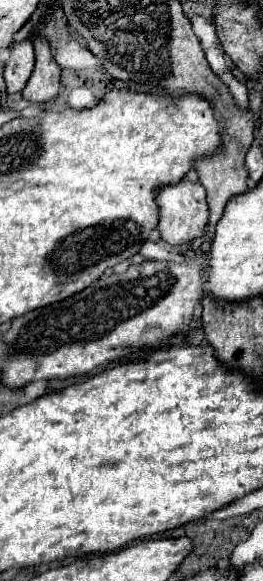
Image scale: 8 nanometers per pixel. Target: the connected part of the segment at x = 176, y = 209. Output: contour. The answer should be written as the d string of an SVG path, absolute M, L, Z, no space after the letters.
M184 179L178 185L168 185L158 193L156 203L160 205L158 231L168 245L190 243L204 233L204 227L208 223L208 203L206 203L206 191L200 183L190 183L188 179Z

